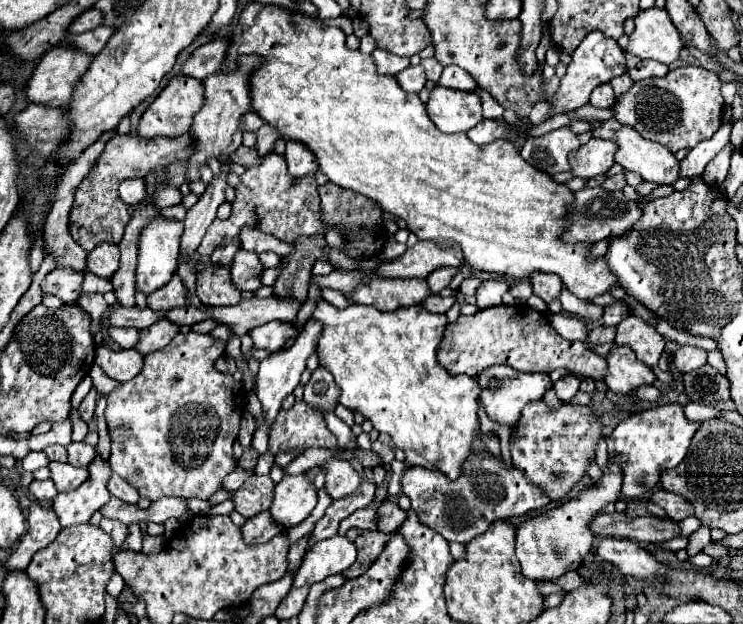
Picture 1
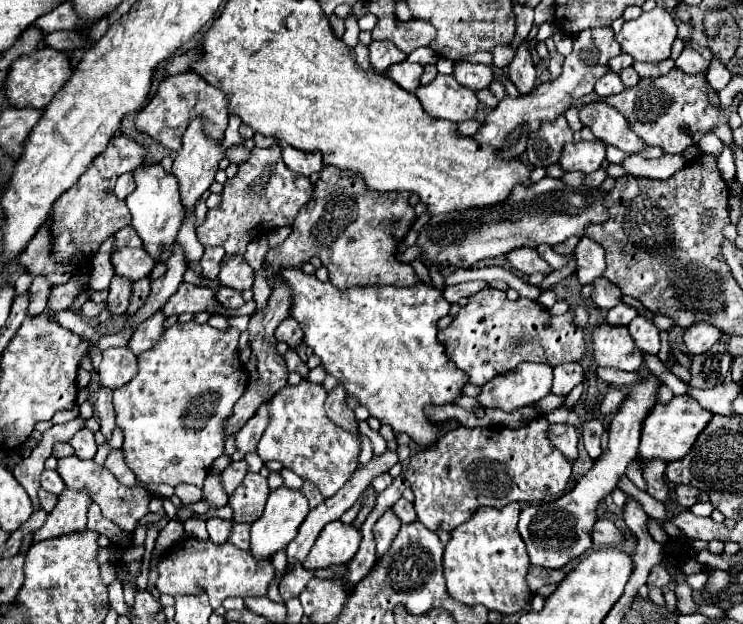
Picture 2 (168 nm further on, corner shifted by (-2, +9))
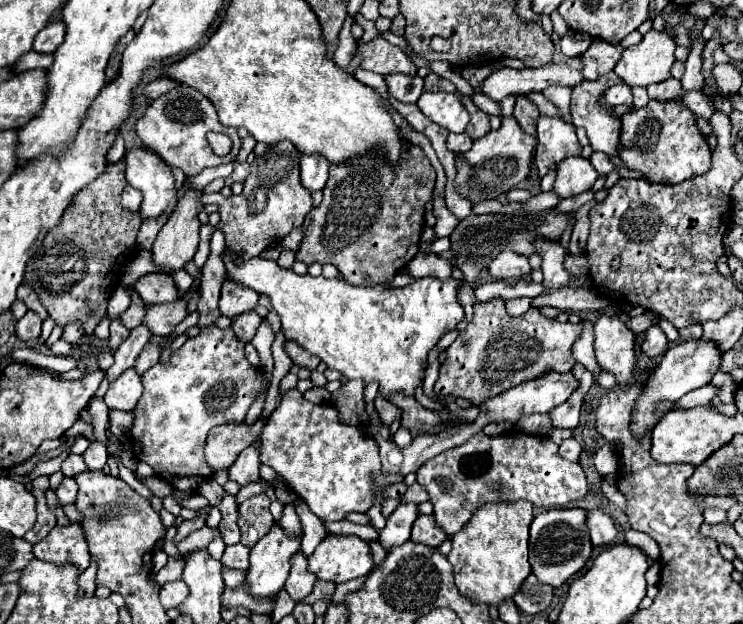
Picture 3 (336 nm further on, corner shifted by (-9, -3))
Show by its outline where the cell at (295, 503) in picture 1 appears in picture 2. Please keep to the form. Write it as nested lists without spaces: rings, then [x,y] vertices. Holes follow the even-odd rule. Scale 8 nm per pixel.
[[[281,486],[275,492],[271,492],[263,516],[251,524],[249,552],[253,554],[253,558],[259,562],[271,560],[279,550],[287,548],[287,544],[297,536],[297,530],[299,530],[301,522],[307,518],[307,514],[309,514],[309,504],[307,504],[307,498],[299,490],[289,490],[289,488]]]

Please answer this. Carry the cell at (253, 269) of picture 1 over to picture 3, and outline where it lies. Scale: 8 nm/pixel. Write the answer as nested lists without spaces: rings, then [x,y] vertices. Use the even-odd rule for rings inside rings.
[[[226,280],[222,284],[222,296],[220,296],[220,312],[228,318],[234,318],[242,312],[254,310],[258,304],[258,292],[252,292],[252,288],[244,284],[236,284],[232,280]]]

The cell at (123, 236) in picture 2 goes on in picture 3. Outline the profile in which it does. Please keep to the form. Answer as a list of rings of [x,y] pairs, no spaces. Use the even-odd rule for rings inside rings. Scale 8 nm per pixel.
[[[126,286],[126,290],[130,292],[132,302],[130,302],[130,308],[128,308],[124,314],[120,314],[120,320],[124,322],[124,326],[126,326],[128,330],[132,330],[132,328],[136,328],[136,326],[142,324],[144,312],[146,312],[146,304],[144,304],[144,300],[140,300],[140,296],[138,296],[130,286]]]

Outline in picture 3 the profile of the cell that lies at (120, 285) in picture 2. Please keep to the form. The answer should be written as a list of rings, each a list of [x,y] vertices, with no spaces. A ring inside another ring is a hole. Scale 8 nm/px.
[[[120,318],[112,320],[110,324],[110,340],[108,340],[108,348],[116,350],[120,346],[120,342],[130,334],[130,330],[124,328],[124,324],[120,324]]]

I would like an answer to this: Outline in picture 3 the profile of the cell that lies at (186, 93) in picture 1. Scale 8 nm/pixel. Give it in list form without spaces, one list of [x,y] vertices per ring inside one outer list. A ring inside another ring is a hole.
[[[184,84],[166,92],[164,96],[156,98],[148,106],[144,116],[136,122],[136,134],[144,142],[144,146],[154,150],[168,166],[178,166],[188,176],[196,176],[208,166],[220,166],[220,164],[232,162],[240,150],[240,136],[236,134],[236,128],[222,126],[212,102],[202,92],[198,92],[190,86],[184,86]],[[210,130],[230,136],[232,150],[228,156],[216,156],[212,152],[212,148],[206,140],[206,134]]]

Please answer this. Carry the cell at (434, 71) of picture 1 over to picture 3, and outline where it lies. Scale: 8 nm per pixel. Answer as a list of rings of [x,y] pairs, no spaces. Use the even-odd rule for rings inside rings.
[[[424,92],[416,104],[432,122],[446,128],[448,132],[464,132],[464,128],[468,126],[468,110],[456,94]]]

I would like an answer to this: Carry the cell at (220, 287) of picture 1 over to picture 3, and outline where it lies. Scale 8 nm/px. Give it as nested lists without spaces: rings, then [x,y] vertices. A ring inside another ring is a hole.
[[[254,310],[242,312],[240,316],[234,316],[234,318],[232,318],[232,330],[236,332],[236,336],[238,336],[242,342],[250,342],[252,336],[256,334],[260,322],[262,322],[262,318],[260,318]]]

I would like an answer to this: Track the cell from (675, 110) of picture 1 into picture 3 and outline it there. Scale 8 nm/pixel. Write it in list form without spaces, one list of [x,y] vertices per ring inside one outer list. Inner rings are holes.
[[[650,100],[644,108],[632,108],[622,118],[622,152],[626,168],[640,170],[652,182],[678,184],[686,178],[704,174],[710,168],[710,148],[706,136],[696,126],[694,112],[680,100],[668,100],[668,104],[660,104],[660,100]]]

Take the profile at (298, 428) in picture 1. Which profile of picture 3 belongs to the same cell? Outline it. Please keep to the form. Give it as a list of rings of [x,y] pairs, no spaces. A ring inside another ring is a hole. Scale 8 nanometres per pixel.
[[[296,388],[282,396],[280,406],[270,414],[270,418],[268,418],[268,422],[262,430],[260,442],[262,442],[260,462],[268,464],[278,476],[282,476],[288,482],[288,486],[324,522],[344,520],[348,512],[368,512],[368,508],[374,502],[374,494],[372,494],[372,486],[370,486],[372,478],[376,478],[380,490],[384,490],[392,482],[402,482],[404,480],[402,476],[396,476],[396,474],[382,474],[380,460],[378,460],[380,458],[378,456],[378,444],[370,436],[366,436],[364,428],[354,428],[354,426],[340,424],[338,412],[332,406],[312,404]]]

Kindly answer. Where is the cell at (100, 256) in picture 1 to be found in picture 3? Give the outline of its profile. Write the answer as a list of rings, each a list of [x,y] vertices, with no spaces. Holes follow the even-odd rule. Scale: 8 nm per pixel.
[[[144,274],[134,282],[134,290],[146,304],[162,304],[178,298],[178,290],[170,274]]]

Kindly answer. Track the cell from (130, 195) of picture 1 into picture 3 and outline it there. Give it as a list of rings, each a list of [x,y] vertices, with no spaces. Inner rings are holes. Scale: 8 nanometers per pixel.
[[[126,186],[122,192],[122,206],[126,210],[138,210],[140,202],[142,202],[142,192],[132,188],[132,186]]]

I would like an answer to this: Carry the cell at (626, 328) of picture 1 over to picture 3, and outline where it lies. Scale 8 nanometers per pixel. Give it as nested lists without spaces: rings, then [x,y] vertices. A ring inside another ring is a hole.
[[[650,326],[646,330],[646,338],[642,342],[642,350],[646,356],[650,356],[652,360],[658,360],[668,348],[668,338],[666,334],[658,328],[658,326]]]

